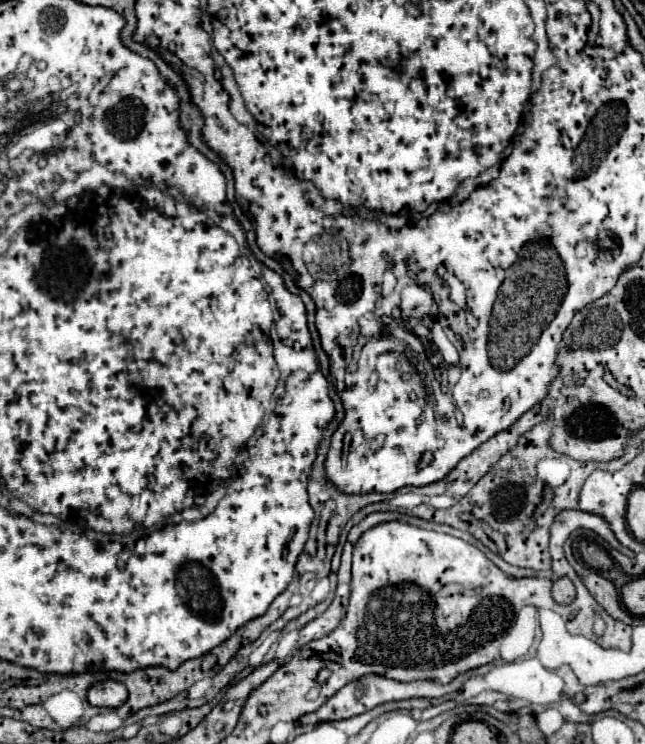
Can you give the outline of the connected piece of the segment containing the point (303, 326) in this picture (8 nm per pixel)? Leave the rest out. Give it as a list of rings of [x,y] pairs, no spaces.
[[[264,267],[262,279],[274,289],[274,299],[278,301],[278,307],[280,307],[280,313],[282,313],[282,319],[276,323],[278,337],[284,343],[290,343],[296,351],[310,349],[312,337],[310,337],[310,331],[308,331],[306,307],[304,307],[302,299],[286,289],[284,279],[276,271]]]

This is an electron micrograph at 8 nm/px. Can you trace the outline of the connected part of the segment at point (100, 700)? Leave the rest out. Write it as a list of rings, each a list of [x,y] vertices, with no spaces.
[[[102,681],[92,685],[88,691],[88,703],[96,707],[116,709],[126,701],[126,697],[128,697],[128,691],[118,681]]]

